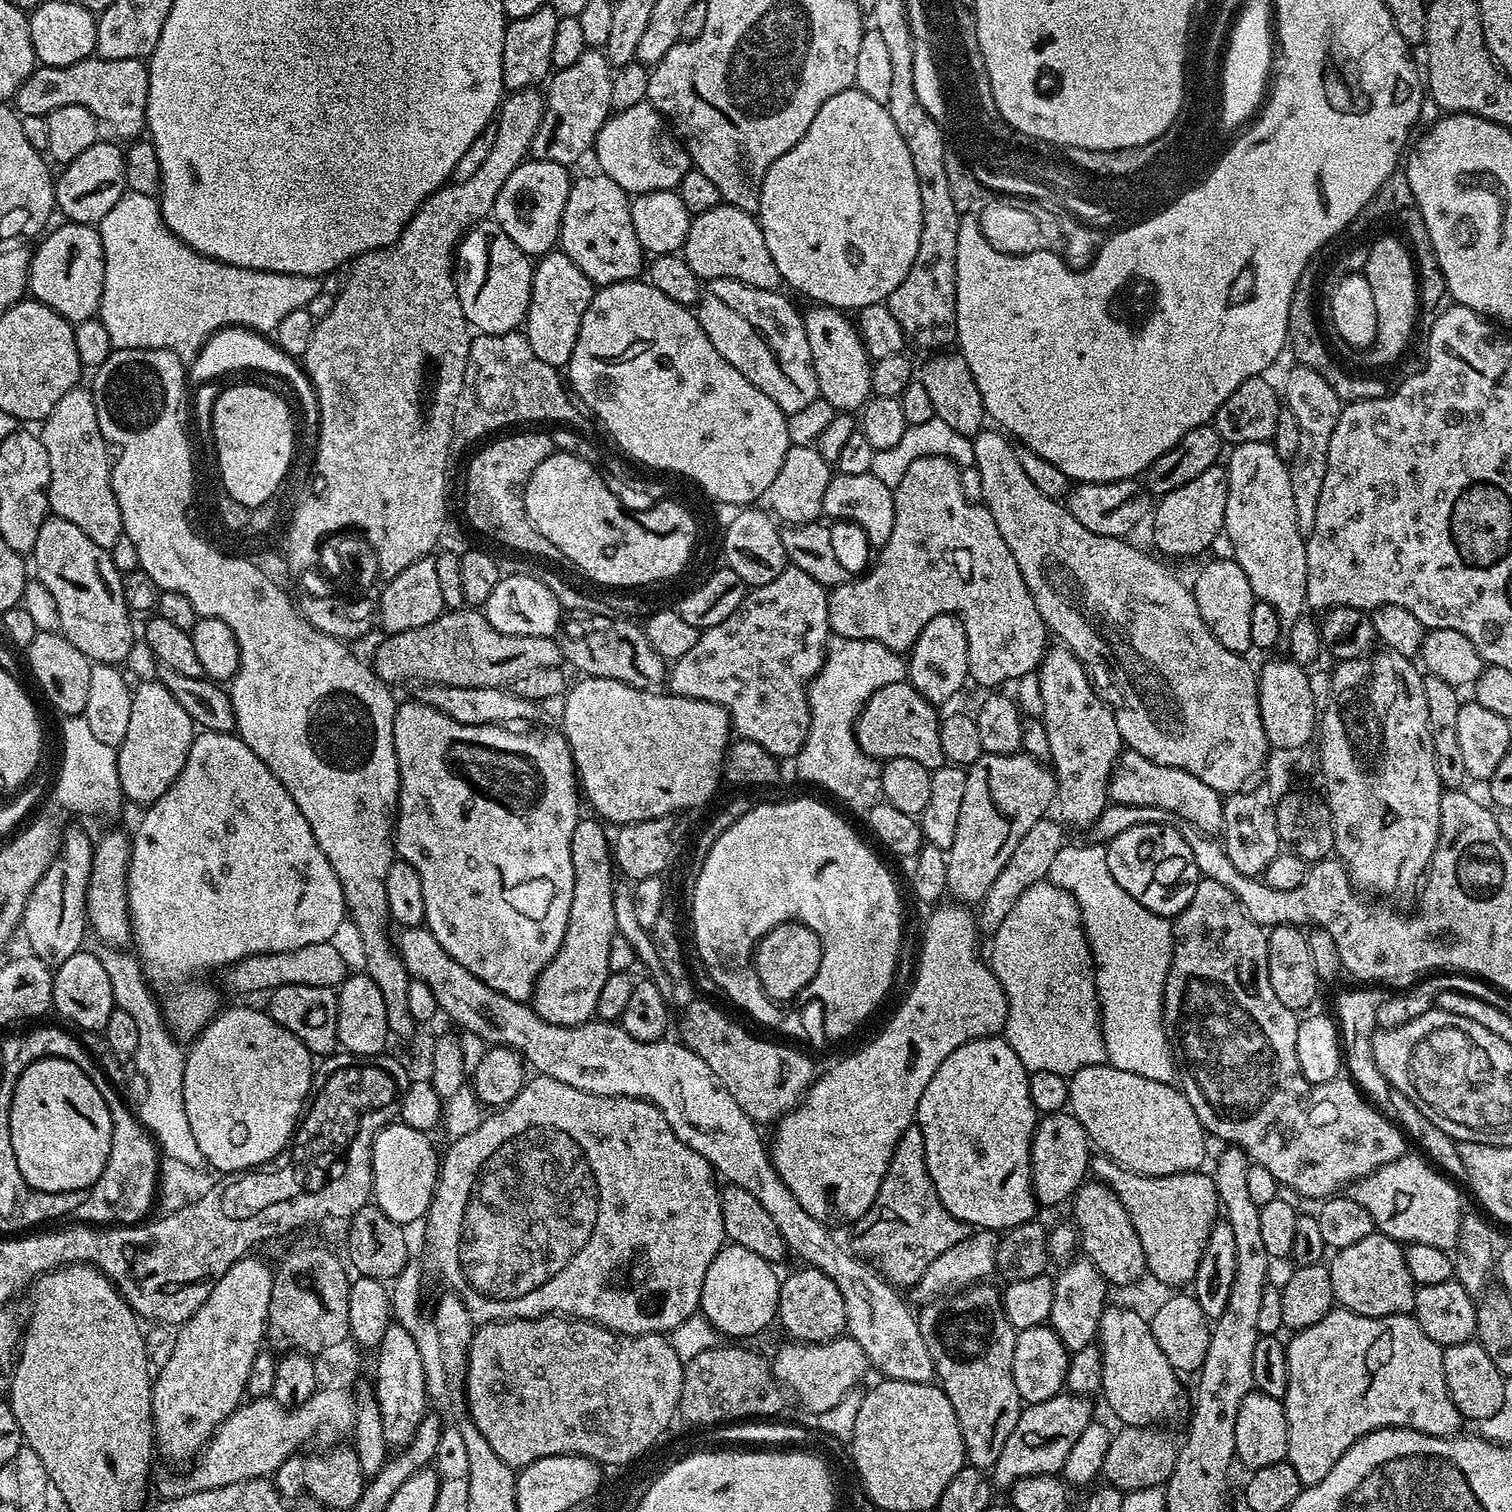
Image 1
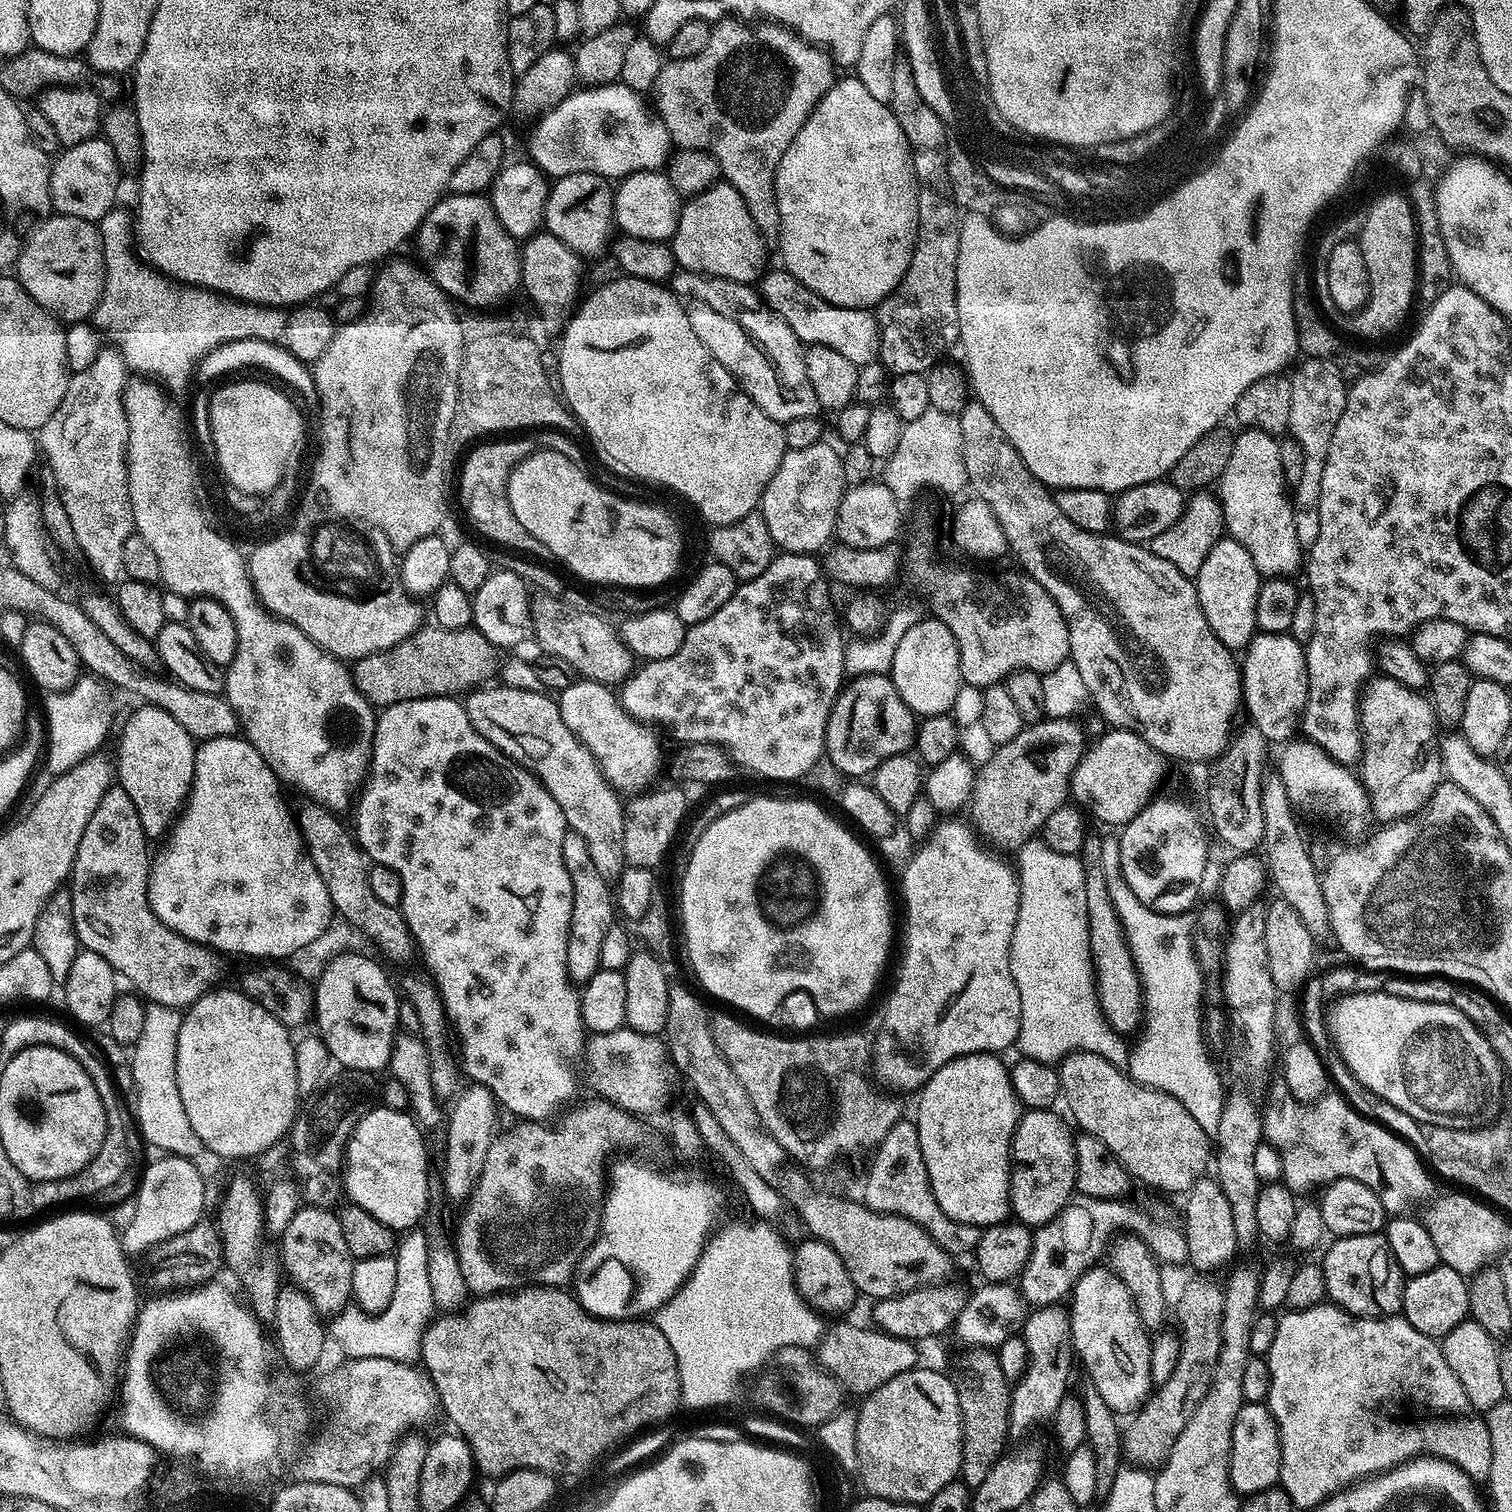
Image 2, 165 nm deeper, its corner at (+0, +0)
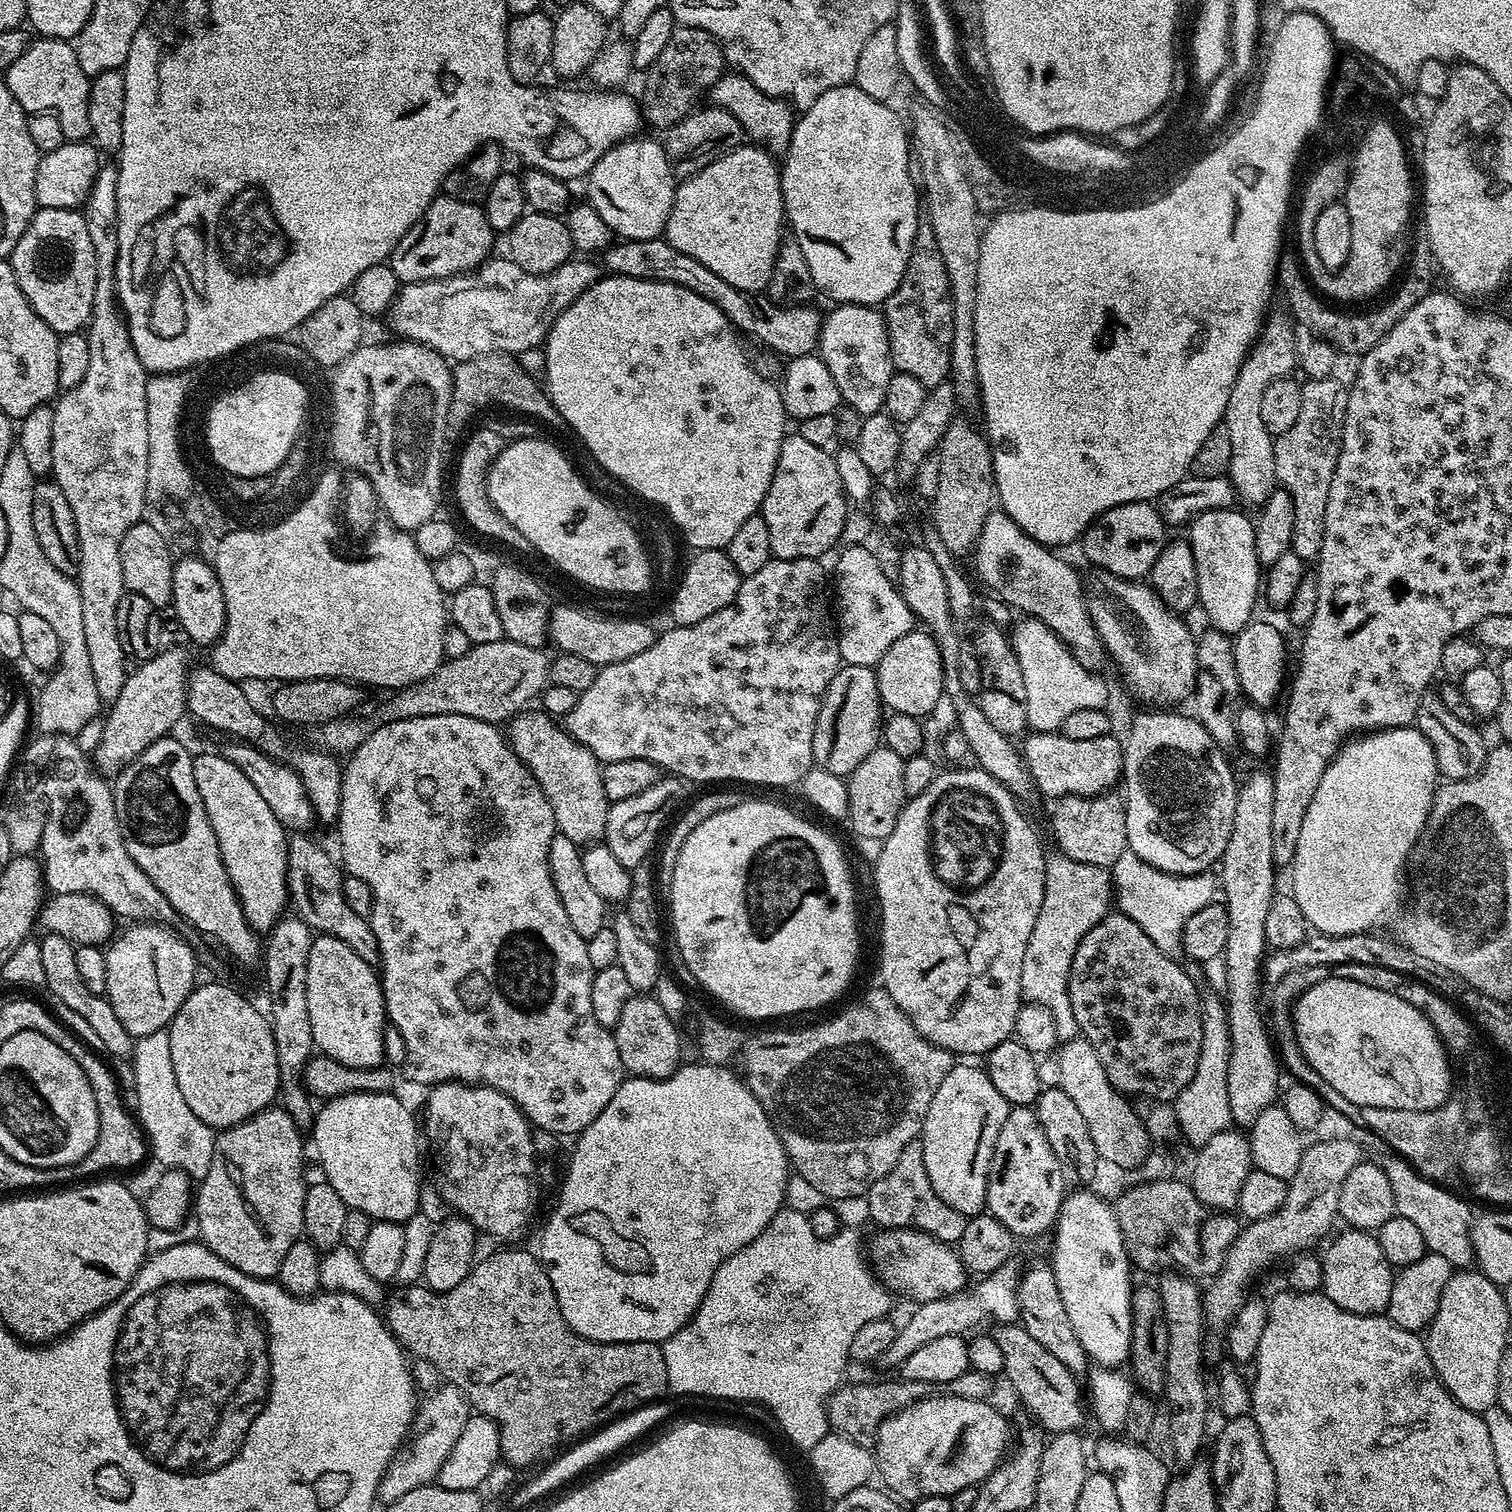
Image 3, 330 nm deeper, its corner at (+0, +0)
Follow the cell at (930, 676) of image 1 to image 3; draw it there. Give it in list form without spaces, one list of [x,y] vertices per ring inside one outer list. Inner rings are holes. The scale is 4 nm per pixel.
[[[913,630],[902,634],[902,638],[898,638],[898,642],[894,642],[894,646],[890,646],[890,650],[886,650],[886,654],[882,654],[882,658],[874,667],[876,669],[878,690],[880,691],[880,702],[885,709],[892,712],[910,714],[917,718],[924,718],[927,712],[932,714],[937,711],[935,709],[936,703],[939,702],[940,696],[942,700],[942,697],[945,695],[944,663],[942,662],[942,654],[938,650],[934,638],[927,631]]]

